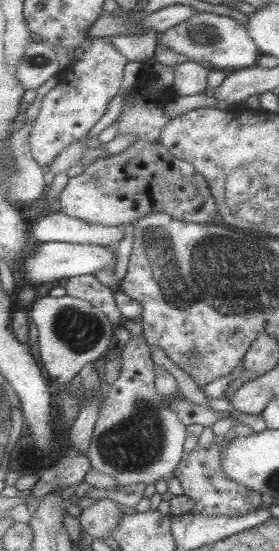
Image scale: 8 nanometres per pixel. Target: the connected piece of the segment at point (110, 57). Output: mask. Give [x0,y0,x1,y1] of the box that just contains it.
[32,37,131,169]

